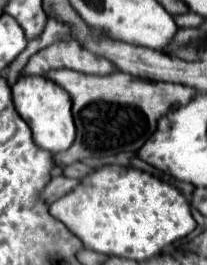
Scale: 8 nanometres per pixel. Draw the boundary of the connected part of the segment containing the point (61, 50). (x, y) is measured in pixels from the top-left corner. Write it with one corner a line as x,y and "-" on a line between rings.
58,41
42,51
38,51
36,55
30,57
28,65
22,69
20,77
24,75
44,75
50,69
74,69
74,71
82,71
82,73
92,73
92,75
110,75
116,73
118,67
108,61
106,57
94,55
88,49
84,49
80,43
76,41

